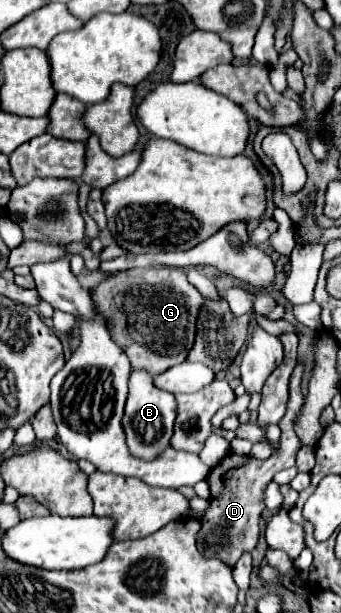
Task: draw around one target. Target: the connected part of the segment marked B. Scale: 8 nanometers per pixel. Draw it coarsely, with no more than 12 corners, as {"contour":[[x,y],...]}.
{"contour":[[132,370],[124,432],[132,456],[170,446],[176,398]]}

